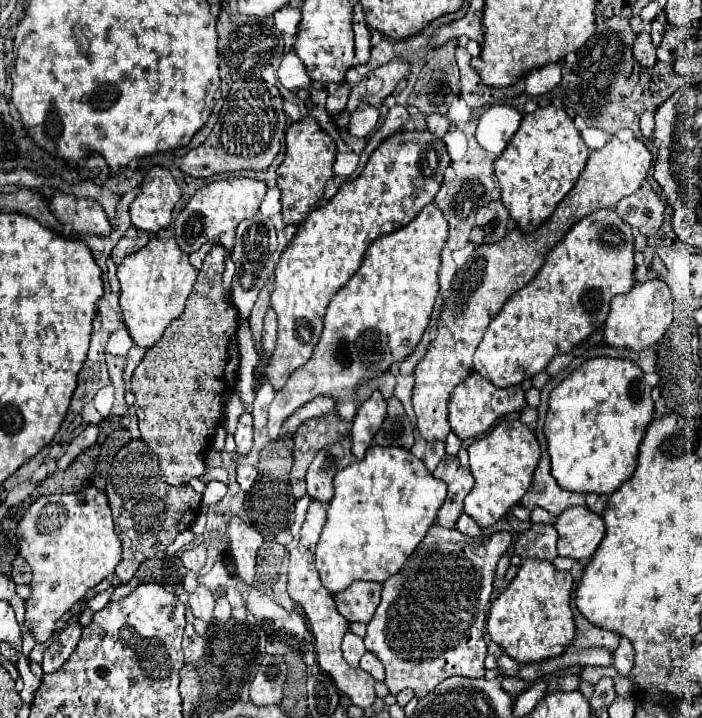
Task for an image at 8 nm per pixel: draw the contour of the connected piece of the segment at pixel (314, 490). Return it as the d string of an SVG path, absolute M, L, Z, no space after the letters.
M344 438L336 444L326 446L318 456L312 460L308 474L306 474L306 484L308 484L308 494L314 500L320 502L330 502L334 488L332 488L332 478L336 472L352 464L352 450L350 450L350 438Z

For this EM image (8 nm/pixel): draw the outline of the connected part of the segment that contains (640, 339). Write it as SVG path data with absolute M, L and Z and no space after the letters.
M658 278L636 282L630 292L612 298L610 314L604 324L604 336L610 346L646 350L664 336L670 322L672 322L672 298L668 284Z

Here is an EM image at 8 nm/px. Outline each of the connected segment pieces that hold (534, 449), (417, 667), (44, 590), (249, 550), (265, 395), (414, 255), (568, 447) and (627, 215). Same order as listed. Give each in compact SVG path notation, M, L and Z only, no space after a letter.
M502 420L484 438L474 440L468 446L470 472L476 480L472 492L464 500L464 512L474 518L482 528L492 526L506 512L518 504L532 482L534 468L540 460L540 444L534 432L520 420Z
M432 524L404 568L382 584L382 600L368 622L364 644L382 660L390 694L412 688L424 698L448 676L484 676L486 606L496 564L510 542L510 532L474 540L456 528Z
M88 486L74 494L52 494L38 498L24 514L24 518L18 524L16 530L20 556L30 564L32 568L32 596L26 600L26 624L22 626L22 632L26 626L32 626L34 636L38 642L46 642L54 636L56 622L70 612L70 608L84 598L84 594L94 588L100 580L114 574L114 568L120 560L120 540L114 532L112 524L112 510L108 504L108 498L102 490Z
M232 516L232 520L228 522L226 534L230 540L230 554L234 556L238 576L246 584L252 584L256 574L254 572L256 552L262 546L262 534L254 526L242 522L238 516Z
M264 382L258 392L256 392L256 400L254 400L254 410L252 410L252 418L254 418L254 428L260 430L266 426L266 416L268 416L268 406L274 400L276 390L272 388L270 382Z
M430 202L420 210L420 214L404 228L394 230L392 234L380 236L378 242L372 242L370 248L364 254L362 266L356 270L356 274L342 286L334 298L328 304L326 316L324 316L324 332L320 336L322 342L316 344L312 358L306 364L330 364L318 380L314 380L314 392L326 392L326 396L334 396L338 402L338 418L352 422L356 414L356 404L352 402L354 386L362 380L372 378L370 372L366 372L366 364L392 364L398 360L404 360L414 346L420 342L432 314L432 306L438 294L438 268L440 268L440 250L446 244L448 238L448 222L442 216L442 210Z
M596 356L586 360L578 370L574 370L566 380L562 380L548 400L548 414L544 424L544 434L548 440L548 452L552 458L552 476L564 490L572 492L596 492L610 494L626 482L636 468L638 446L644 438L646 426L652 420L654 402L650 398L650 386L642 380L642 370L636 362L624 358L604 358Z
M642 186L634 194L622 198L616 208L622 220L626 220L632 228L646 236L658 232L664 220L664 202L656 196L650 186Z

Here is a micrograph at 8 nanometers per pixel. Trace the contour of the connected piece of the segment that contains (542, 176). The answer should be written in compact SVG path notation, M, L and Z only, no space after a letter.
M546 106L546 108L538 108L534 114L524 114L518 132L512 136L510 144L494 162L494 172L502 186L502 204L508 208L510 216L524 232L534 232L544 220L548 220L548 216L556 210L558 202L572 190L576 178L584 170L588 154L590 150L586 142L582 140L580 132L574 126L574 120L566 114L564 108L558 110L554 106Z

